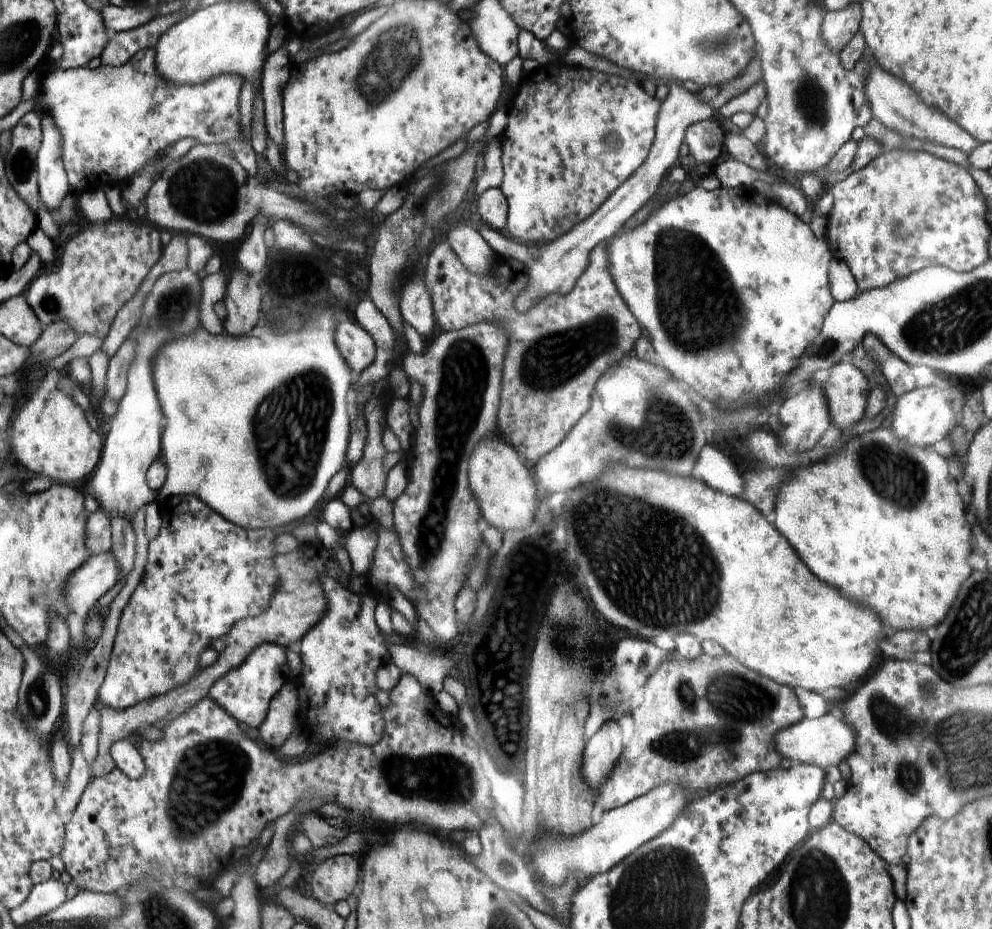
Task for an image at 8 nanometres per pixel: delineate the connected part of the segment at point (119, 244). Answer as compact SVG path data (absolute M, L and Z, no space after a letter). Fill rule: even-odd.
M133 215L115 216L104 224L89 224L86 229L73 237L63 252L62 266L52 273L54 276L40 274L25 294L43 324L47 326L60 320L70 320L74 322L74 328L80 336L91 334L105 339L110 334L122 308L138 294L152 268L164 256L166 247L162 242L162 232L154 227L142 224Z

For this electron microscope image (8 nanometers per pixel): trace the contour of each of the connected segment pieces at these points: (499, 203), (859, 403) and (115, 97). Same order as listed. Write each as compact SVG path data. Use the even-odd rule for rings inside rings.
M500 187L489 188L480 194L476 201L475 213L478 220L492 227L494 230L503 232L507 226L507 198Z
M850 360L838 362L822 384L830 399L831 417L840 430L862 420L870 397L870 383L863 370Z
M159 49L141 50L128 64L112 68L104 64L101 67L80 67L66 69L62 62L44 74L38 95L38 108L54 118L56 126L64 134L64 162L72 182L72 192L58 213L54 213L58 225L70 224L80 214L79 200L86 191L103 189L107 185L123 188L129 181L142 173L156 158L164 154L168 146L184 140L196 138L202 144L220 144L230 146L236 158L242 163L248 175L257 174L255 149L244 138L240 124L240 90L245 81L238 75L225 74L214 78L202 86L174 86L160 74L157 54Z

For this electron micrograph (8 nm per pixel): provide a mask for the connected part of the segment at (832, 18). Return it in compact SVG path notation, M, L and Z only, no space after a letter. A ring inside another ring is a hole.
M860 1L848 10L826 12L823 18L823 37L832 54L840 54L860 30Z

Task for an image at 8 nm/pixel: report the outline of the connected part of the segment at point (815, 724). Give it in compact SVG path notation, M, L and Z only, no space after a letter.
M838 705L817 719L804 718L796 722L795 725L788 726L787 729L780 729L775 734L776 750L782 755L782 758L790 760L791 766L802 763L819 766L823 769L828 766L838 766L840 762L846 760L854 748L856 748L856 738L854 738L852 726L844 720L844 714Z

